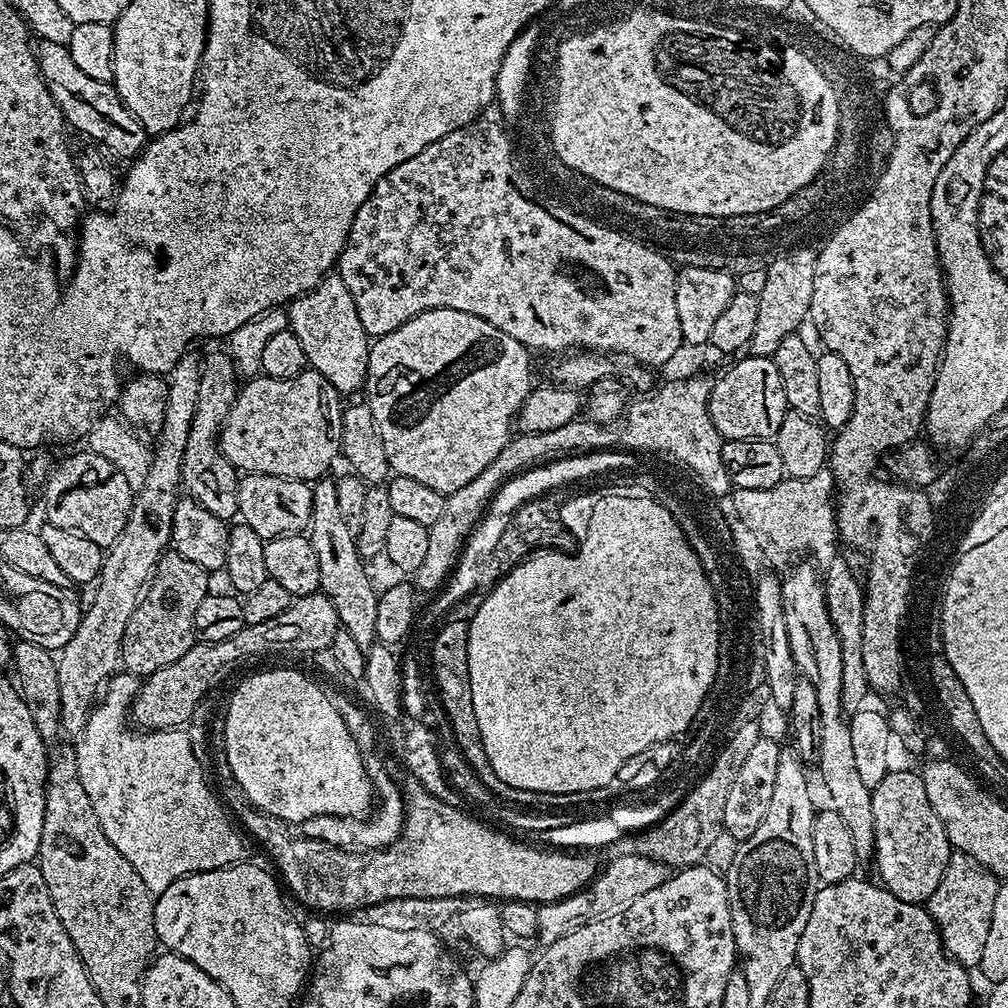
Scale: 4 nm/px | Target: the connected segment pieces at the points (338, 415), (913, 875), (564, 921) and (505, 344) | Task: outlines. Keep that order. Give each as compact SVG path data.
M315 370L299 372L289 380L260 374L245 384L248 385L245 388L243 385L237 391L230 414L220 427L220 453L244 474L260 472L305 482L321 479L327 473L324 471L335 462L336 456L338 460L341 455L344 408L338 389L322 373Z
M889 770L886 778L882 778L882 782L878 782L878 786L872 789L872 805L876 847L874 865L876 864L877 870L880 871L879 883L898 898L902 898L902 902L923 905L937 889L954 849L946 838L946 830L938 814L934 814L934 806L930 806L930 798L926 798L926 786L922 782L920 772Z
M613 855L611 859L612 861L605 868L603 865L602 871L593 876L592 881L585 888L579 888L574 895L550 904L550 910L546 910L542 918L542 930L538 933L538 936L546 936L546 938L538 938L541 945L553 944L558 938L566 938L566 934L590 922L610 918L626 910L634 902L634 898L642 898L642 894L650 894L650 890L662 886L662 882L666 882L670 875L669 865L645 856Z
M449 308L426 310L398 326L398 330L375 337L368 350L366 402L378 434L382 434L389 469L445 494L462 490L470 478L478 478L507 446L520 407L534 387L528 355L525 344L502 334L498 326Z

